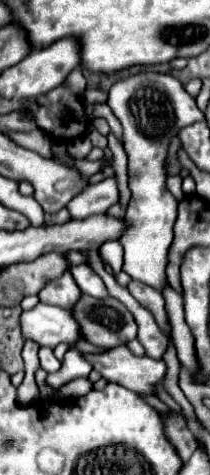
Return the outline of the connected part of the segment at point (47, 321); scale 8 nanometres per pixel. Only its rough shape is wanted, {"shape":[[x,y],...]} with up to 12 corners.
{"shape":[[39,302],[23,310],[23,338],[55,348],[81,340],[65,308]]}

